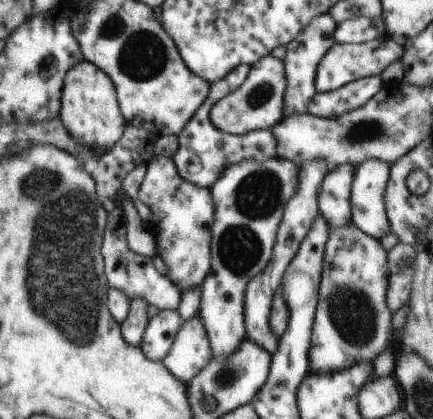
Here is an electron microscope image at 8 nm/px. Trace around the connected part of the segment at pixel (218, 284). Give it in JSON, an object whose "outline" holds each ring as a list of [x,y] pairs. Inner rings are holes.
{"outline":[[[278,156],[266,161],[242,160],[229,165],[209,189],[215,203],[215,220],[211,237],[211,266],[201,285],[201,302],[198,317],[206,328],[213,357],[225,356],[235,352],[245,337],[244,298],[248,282],[257,276],[270,261],[277,238],[279,223],[284,217],[285,203],[298,192],[299,164]]]}

